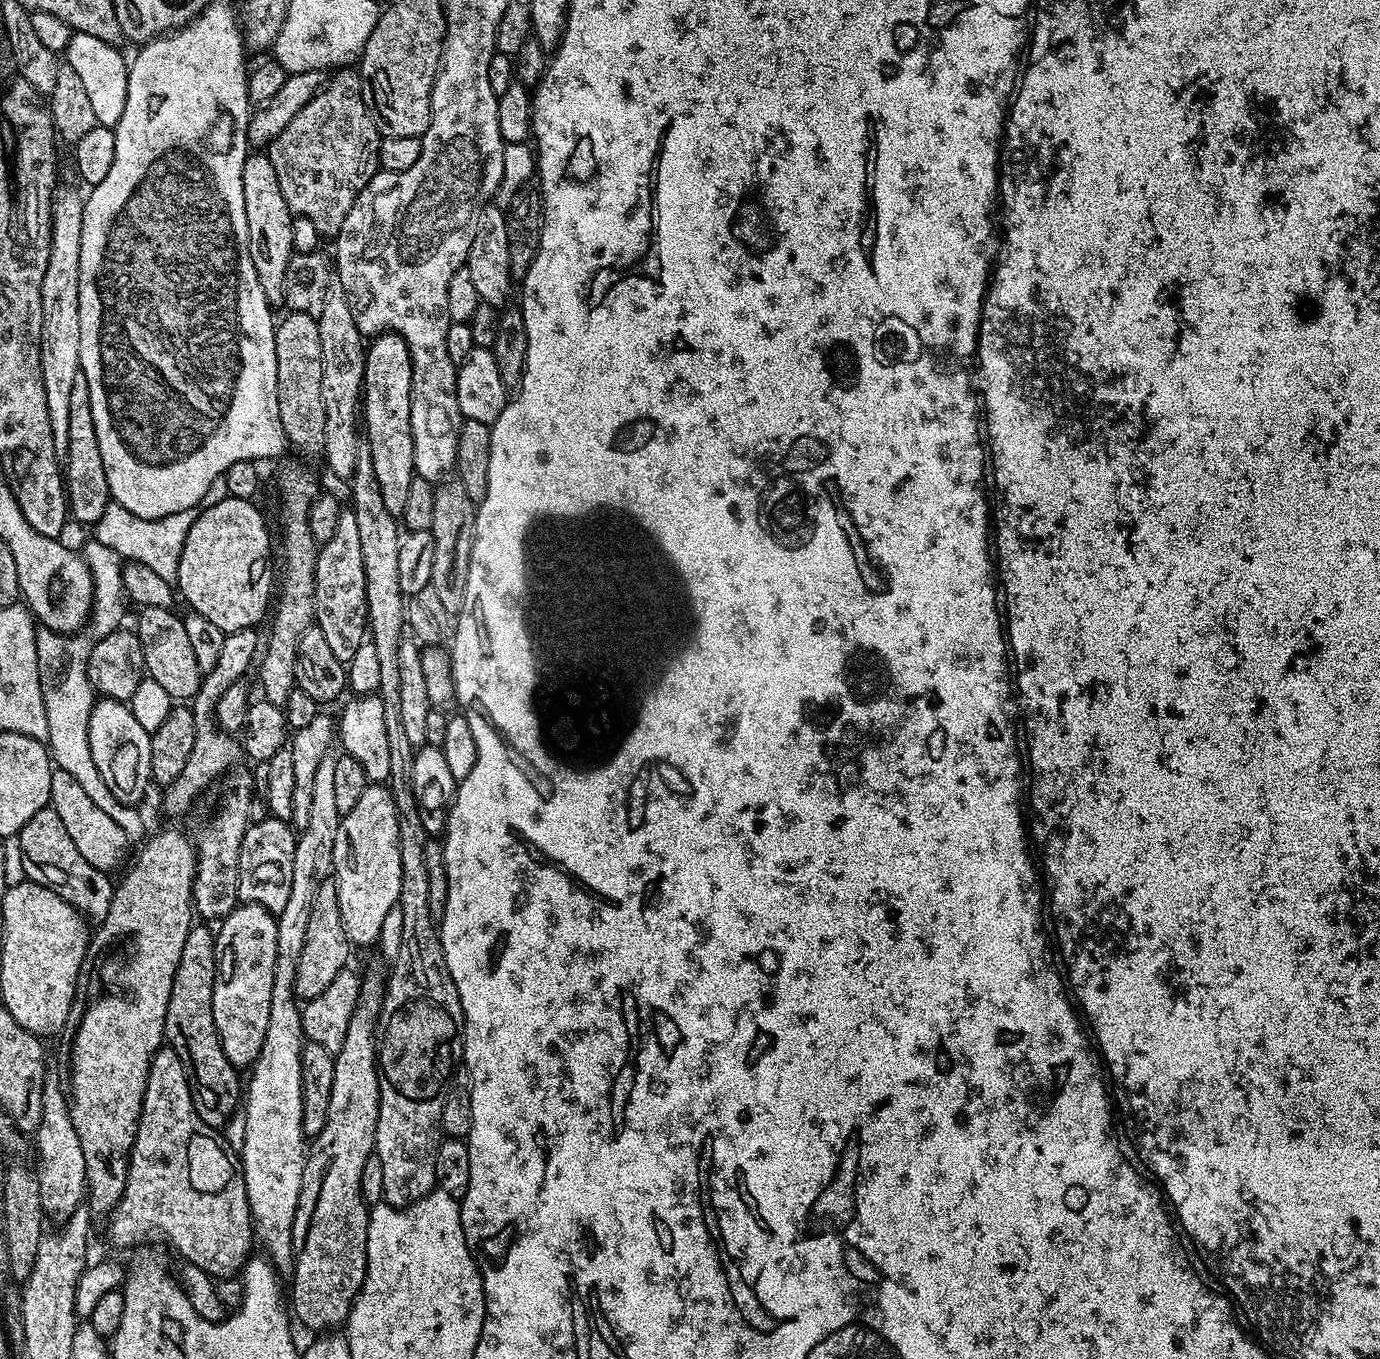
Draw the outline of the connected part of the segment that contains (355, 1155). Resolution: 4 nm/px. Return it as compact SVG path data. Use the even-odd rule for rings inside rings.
M376 968L363 973L360 1001L354 1006L354 1014L350 1014L346 1042L342 1042L342 1050L334 1054L330 1114L326 1126L322 1126L307 1149L302 1170L302 1190L298 1194L298 1210L292 1227L294 1258L290 1308L312 1334L339 1329L347 1321L352 1303L364 1284L370 1208L364 1203L360 1183L362 1166L366 1166L366 1158L373 1156L376 1147L380 1105L378 1025L382 1020L385 991L385 973Z

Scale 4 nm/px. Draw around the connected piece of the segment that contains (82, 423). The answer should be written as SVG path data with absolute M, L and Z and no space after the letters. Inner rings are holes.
M79 372L74 378L74 387L70 394L70 438L68 449L62 457L62 475L64 490L68 494L68 510L73 521L94 526L102 518L102 510L110 502L106 470L102 462L102 450L98 446L98 434L94 430L94 414L90 410L90 390L86 374Z

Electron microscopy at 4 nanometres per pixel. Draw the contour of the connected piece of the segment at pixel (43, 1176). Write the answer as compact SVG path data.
M52 1074L45 1075L42 1090L42 1122L34 1133L36 1139L36 1164L34 1171L40 1182L42 1206L49 1217L71 1214L81 1207L86 1198L88 1159L82 1150L78 1130L72 1121L69 1097L60 1089Z

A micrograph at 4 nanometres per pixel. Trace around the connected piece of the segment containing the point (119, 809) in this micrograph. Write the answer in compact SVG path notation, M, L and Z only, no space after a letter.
M95 538L89 539L84 548L82 547L82 555L91 570L93 584L92 614L88 624L88 631L93 636L90 638L86 632L64 635L46 627L36 631L39 682L42 702L46 705L47 750L55 767L66 770L75 781L80 782L87 797L92 798L103 813L110 814L132 842L140 842L146 836L144 816L139 812L141 809L123 804L112 793L102 774L98 774L98 766L94 766L94 754L90 754L90 714L98 699L88 678L90 650L95 639L108 637L109 634L119 631L123 625L121 623L126 616L126 606L128 607L128 599L122 586L124 561L110 546L103 545Z

